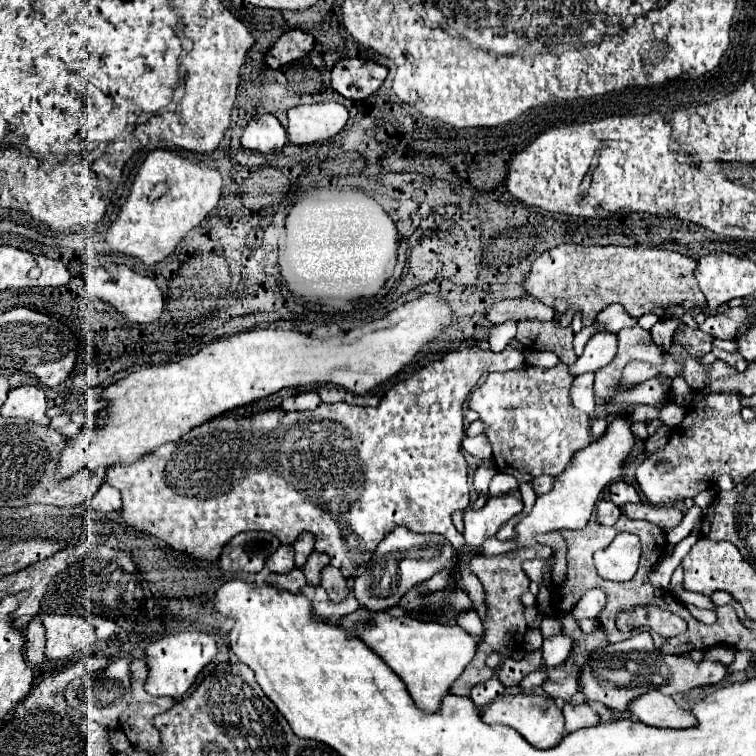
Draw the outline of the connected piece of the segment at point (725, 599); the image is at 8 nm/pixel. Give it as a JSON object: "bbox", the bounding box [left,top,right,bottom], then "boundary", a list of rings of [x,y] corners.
{"bbox":[710,592,746,620],"boundary":[[[714,592],[710,598],[712,598],[712,602],[714,602],[716,606],[726,606],[726,604],[730,604],[730,606],[736,610],[736,614],[738,614],[738,618],[740,618],[740,620],[744,620],[744,618],[746,618],[746,614],[744,614],[742,606],[740,606],[740,604],[738,604],[738,602],[736,602],[730,594],[720,594],[720,592]]]}

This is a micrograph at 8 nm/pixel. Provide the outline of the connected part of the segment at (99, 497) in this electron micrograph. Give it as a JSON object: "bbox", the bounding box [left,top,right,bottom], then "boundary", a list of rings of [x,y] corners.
{"bbox":[90,482,122,512],"boundary":[[[106,482],[90,498],[90,502],[92,502],[92,508],[100,510],[100,512],[114,512],[114,510],[120,510],[120,506],[122,506],[120,492],[116,488],[112,488],[110,484],[106,484]]]}

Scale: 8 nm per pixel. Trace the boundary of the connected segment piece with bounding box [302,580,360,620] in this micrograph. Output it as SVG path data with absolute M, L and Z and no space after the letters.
M350 580L350 592L348 592L346 600L342 600L338 604L330 602L328 596L326 596L326 590L322 590L320 586L304 586L302 594L312 600L314 616L318 616L322 620L324 618L326 620L338 620L338 618L342 618L342 616L346 616L346 614L350 614L350 612L354 612L354 610L360 608L358 600L352 594L352 580Z

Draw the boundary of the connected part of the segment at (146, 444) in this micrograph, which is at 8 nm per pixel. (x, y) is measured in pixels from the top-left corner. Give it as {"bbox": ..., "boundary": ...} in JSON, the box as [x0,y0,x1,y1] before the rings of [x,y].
{"bbox":[56,294,452,480],"boundary":[[[420,294],[416,300],[390,310],[384,318],[338,336],[318,338],[314,334],[280,328],[250,330],[222,336],[214,344],[178,362],[140,368],[102,392],[102,398],[108,400],[102,412],[106,424],[98,426],[98,430],[82,428],[82,432],[66,444],[60,452],[56,480],[68,478],[82,468],[96,470],[102,464],[134,462],[138,456],[178,440],[194,426],[284,388],[334,384],[358,396],[370,394],[376,386],[388,382],[410,364],[424,346],[448,330],[452,316],[452,306],[446,298]]]}

